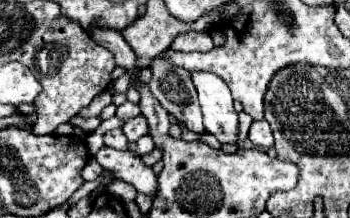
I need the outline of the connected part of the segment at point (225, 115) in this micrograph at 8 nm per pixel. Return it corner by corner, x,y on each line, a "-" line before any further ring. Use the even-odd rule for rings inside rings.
193,72
193,82
199,92
205,130
211,132
221,144
237,144
239,116
233,108
229,88
217,74

